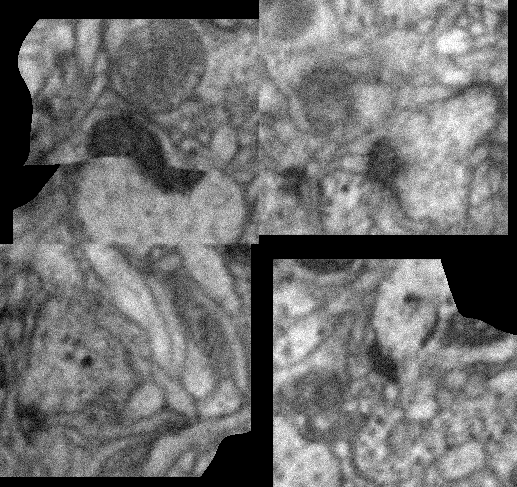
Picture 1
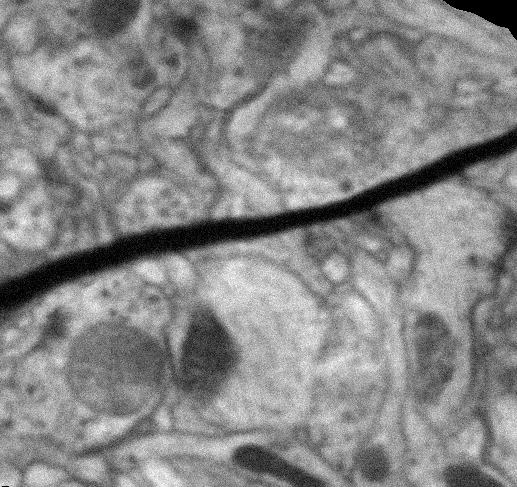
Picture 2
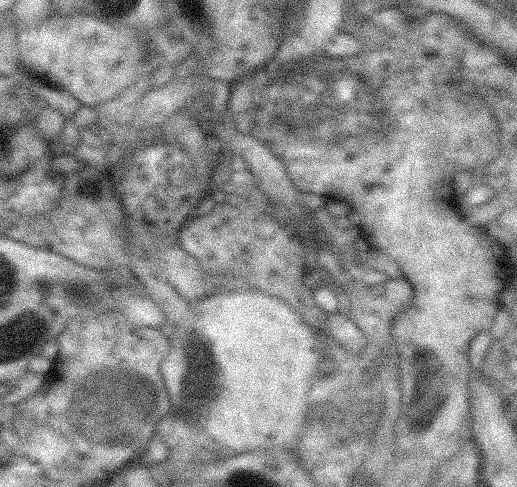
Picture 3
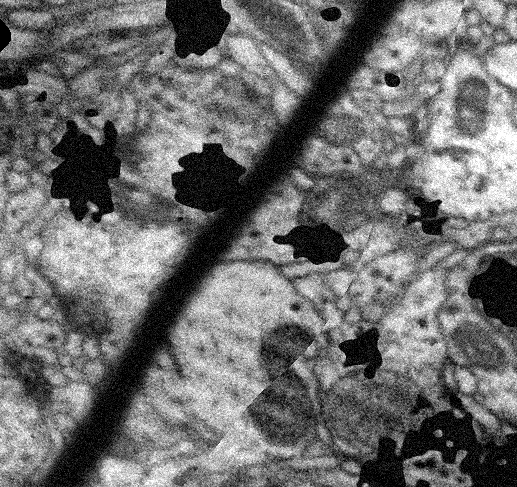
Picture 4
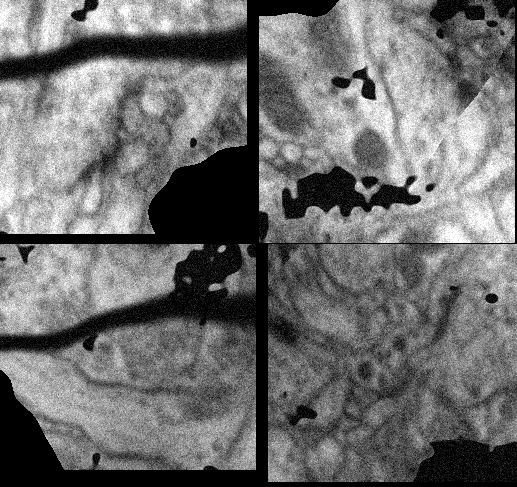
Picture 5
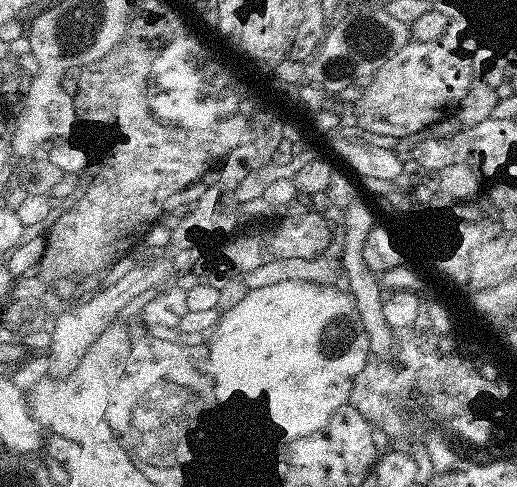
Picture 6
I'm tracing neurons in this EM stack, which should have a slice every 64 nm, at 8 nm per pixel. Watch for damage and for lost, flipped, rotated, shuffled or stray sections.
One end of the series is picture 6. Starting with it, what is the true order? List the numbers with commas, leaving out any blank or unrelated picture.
6, 5, 3, 2, 4, 1

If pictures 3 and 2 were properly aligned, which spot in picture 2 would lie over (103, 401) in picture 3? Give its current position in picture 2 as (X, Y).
(105, 362)

